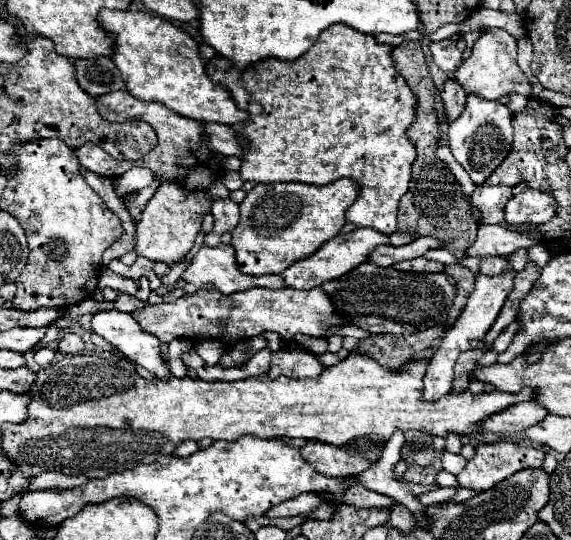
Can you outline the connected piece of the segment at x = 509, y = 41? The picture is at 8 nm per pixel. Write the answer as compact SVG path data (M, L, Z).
M502 28L482 32L482 36L472 46L472 56L464 60L460 68L456 68L452 80L458 82L466 94L476 94L484 100L498 100L508 92L524 96L532 94L532 86L524 80L524 74L516 64L516 40Z

